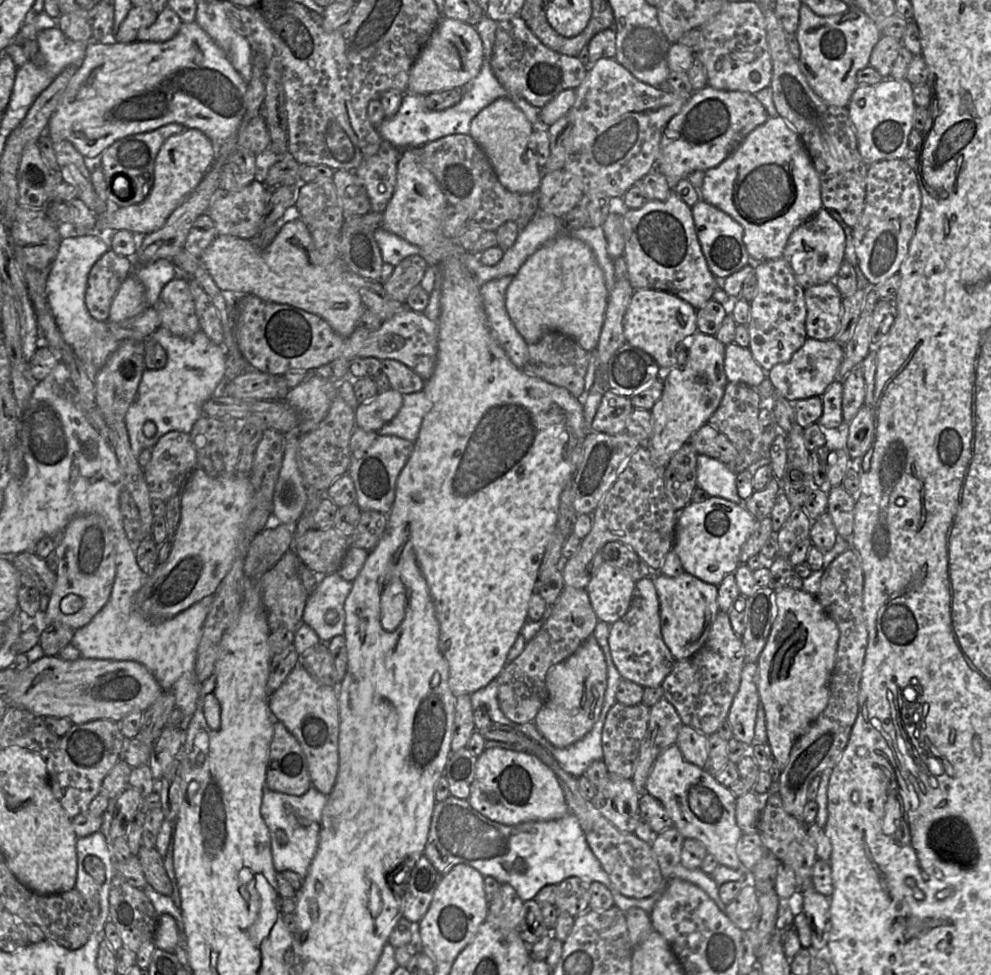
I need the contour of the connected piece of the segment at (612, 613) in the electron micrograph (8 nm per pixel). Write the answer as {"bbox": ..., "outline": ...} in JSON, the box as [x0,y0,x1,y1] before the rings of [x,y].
{"bbox":[585,562,635,625],"outline":[[[603,562],[585,590],[599,619],[609,625],[621,619],[629,610],[635,583],[631,576]]]}

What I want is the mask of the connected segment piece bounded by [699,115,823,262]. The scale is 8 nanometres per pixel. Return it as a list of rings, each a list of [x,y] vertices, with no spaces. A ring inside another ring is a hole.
[[[779,115],[769,117],[766,122],[755,128],[728,158],[719,165],[706,170],[699,193],[701,199],[725,212],[743,227],[743,241],[752,262],[762,262],[770,259],[781,258],[792,232],[823,207],[820,180],[811,158],[797,132]]]

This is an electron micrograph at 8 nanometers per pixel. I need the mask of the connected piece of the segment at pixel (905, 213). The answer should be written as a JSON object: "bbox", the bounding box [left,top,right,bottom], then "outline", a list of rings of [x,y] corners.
{"bbox":[852,159,921,286],"outline":[[[903,159],[881,160],[868,165],[865,206],[858,223],[852,228],[852,236],[858,265],[871,286],[880,284],[899,272],[916,233],[921,208],[921,191],[916,170]]]}

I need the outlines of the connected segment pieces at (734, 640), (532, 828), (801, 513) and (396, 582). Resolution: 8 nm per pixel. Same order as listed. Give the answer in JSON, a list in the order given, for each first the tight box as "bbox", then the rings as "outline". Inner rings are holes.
[{"bbox":[661,611,745,736],"outline":[[[719,611],[703,647],[689,658],[675,661],[673,670],[661,684],[664,697],[674,706],[684,725],[709,736],[716,733],[722,722],[727,719],[734,696],[740,686],[741,672],[745,664],[741,636],[734,632],[728,612]]]},{"bbox":[423,795,664,914],"outline":[[[450,795],[446,800],[435,803],[428,839],[423,852],[434,868],[445,875],[456,864],[467,864],[478,870],[484,877],[491,876],[499,883],[510,884],[521,900],[535,899],[537,893],[546,885],[558,885],[569,877],[579,877],[587,882],[600,882],[612,893],[614,905],[624,913],[633,907],[651,914],[654,905],[660,898],[664,884],[653,895],[644,899],[623,896],[612,884],[607,873],[591,851],[578,819],[571,812],[555,820],[529,821],[517,825],[505,825],[488,819],[469,804],[468,800]]]},{"bbox":[777,508,812,557],"outline":[[[792,508],[791,514],[777,533],[778,557],[789,557],[795,547],[809,539],[812,521],[803,508]]]},{"bbox":[381,576,407,632],"outline":[[[393,576],[381,594],[381,625],[392,632],[403,620],[407,608],[406,588],[399,578]]]}]

